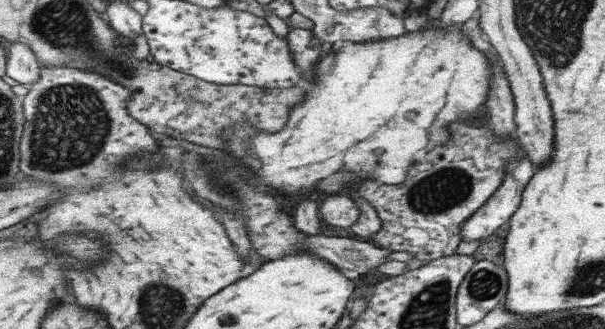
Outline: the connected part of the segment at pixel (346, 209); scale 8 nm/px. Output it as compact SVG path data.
M332 195L320 209L323 219L338 227L352 227L360 219L360 206L348 195Z

